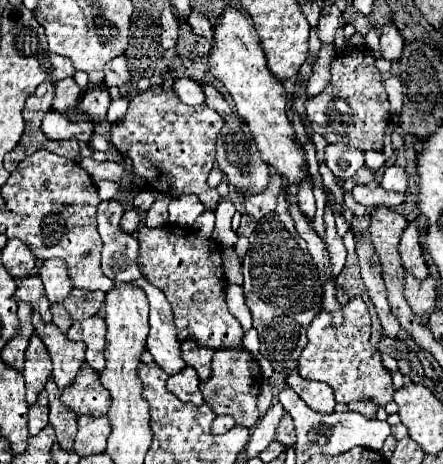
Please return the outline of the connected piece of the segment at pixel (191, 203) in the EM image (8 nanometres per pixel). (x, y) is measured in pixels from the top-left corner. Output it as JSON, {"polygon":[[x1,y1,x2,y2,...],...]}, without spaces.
{"polygon":[[182,194,170,202,170,224,188,228,206,210,206,206,194,194]]}

